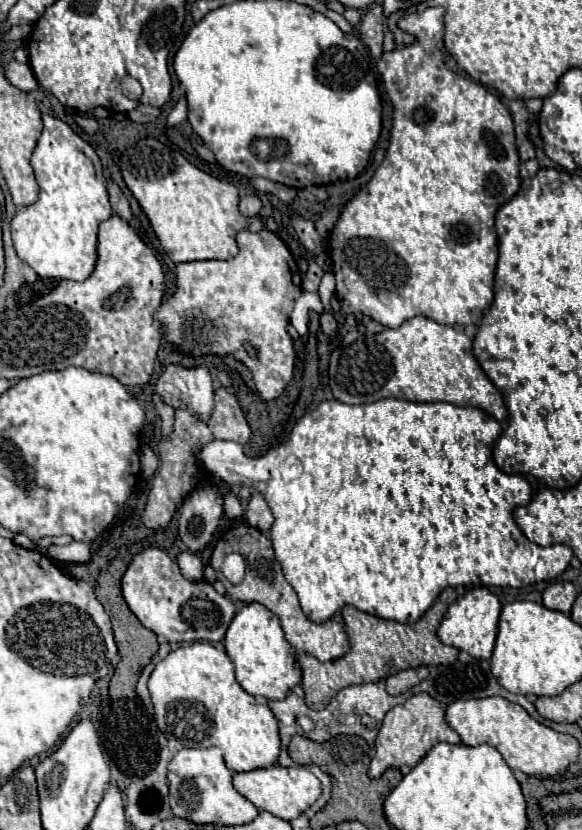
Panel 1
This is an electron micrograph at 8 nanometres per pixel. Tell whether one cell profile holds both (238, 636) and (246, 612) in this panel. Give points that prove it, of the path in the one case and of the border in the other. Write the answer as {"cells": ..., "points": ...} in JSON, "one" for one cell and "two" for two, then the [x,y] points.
{"cells":"one","points":[[249,630]]}

